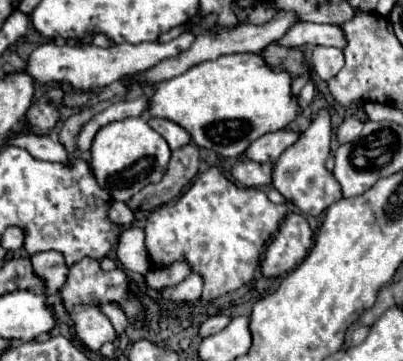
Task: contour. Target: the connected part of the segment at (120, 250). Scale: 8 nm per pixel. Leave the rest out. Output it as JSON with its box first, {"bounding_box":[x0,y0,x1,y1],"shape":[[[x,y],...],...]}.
{"bounding_box":[115,227,151,275],"shape":[[[137,227],[125,229],[119,235],[119,241],[115,247],[115,259],[121,263],[123,269],[139,273],[139,275],[145,275],[151,269],[143,241],[145,241],[143,229],[137,229]]]}

